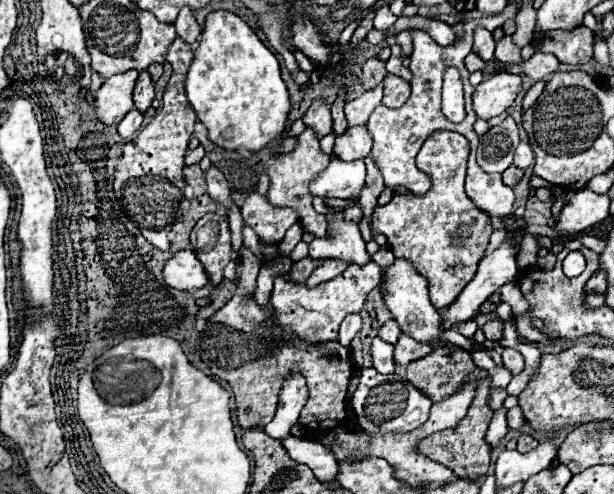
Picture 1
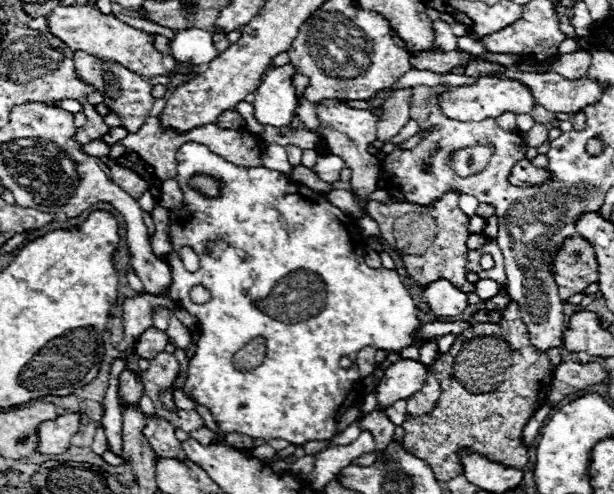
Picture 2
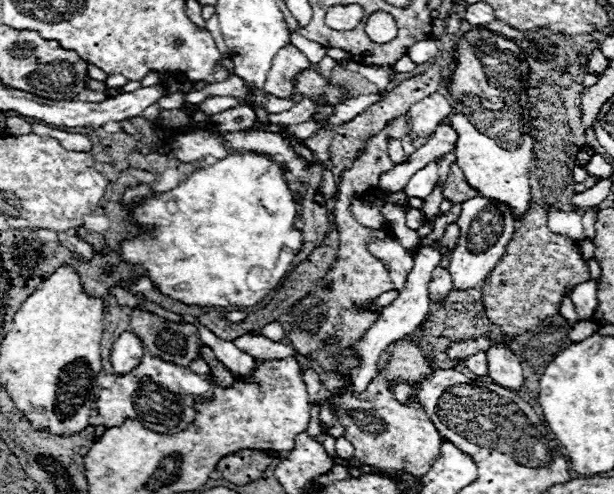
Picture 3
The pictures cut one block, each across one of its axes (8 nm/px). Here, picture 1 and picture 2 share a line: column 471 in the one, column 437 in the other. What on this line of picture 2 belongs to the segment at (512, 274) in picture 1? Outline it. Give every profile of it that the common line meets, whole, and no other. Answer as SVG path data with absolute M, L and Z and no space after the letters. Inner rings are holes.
M446 280L432 282L424 292L424 302L428 302L432 314L436 318L452 318L458 316L466 310L468 306L468 296L460 292L456 286L452 286Z

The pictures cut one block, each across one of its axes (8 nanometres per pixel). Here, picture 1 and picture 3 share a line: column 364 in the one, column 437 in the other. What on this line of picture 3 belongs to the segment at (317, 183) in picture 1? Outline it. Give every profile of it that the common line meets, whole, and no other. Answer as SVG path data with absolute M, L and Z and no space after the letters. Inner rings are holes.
M451 151L446 154L446 158L438 164L430 162L428 166L424 166L422 170L418 170L410 180L408 184L404 186L404 194L410 196L410 198L424 198L432 192L432 188L436 186L438 178L446 180L448 178L448 170L450 170L450 162L456 160L455 151Z

